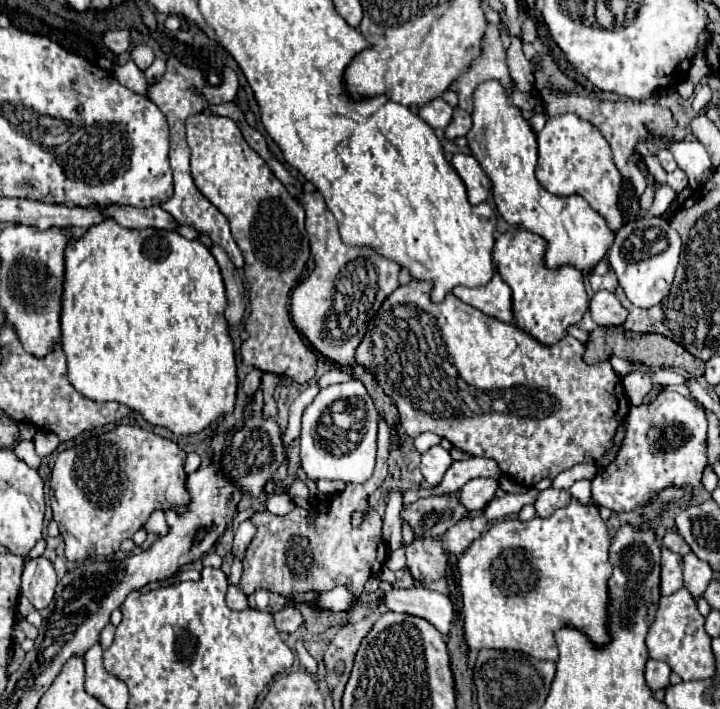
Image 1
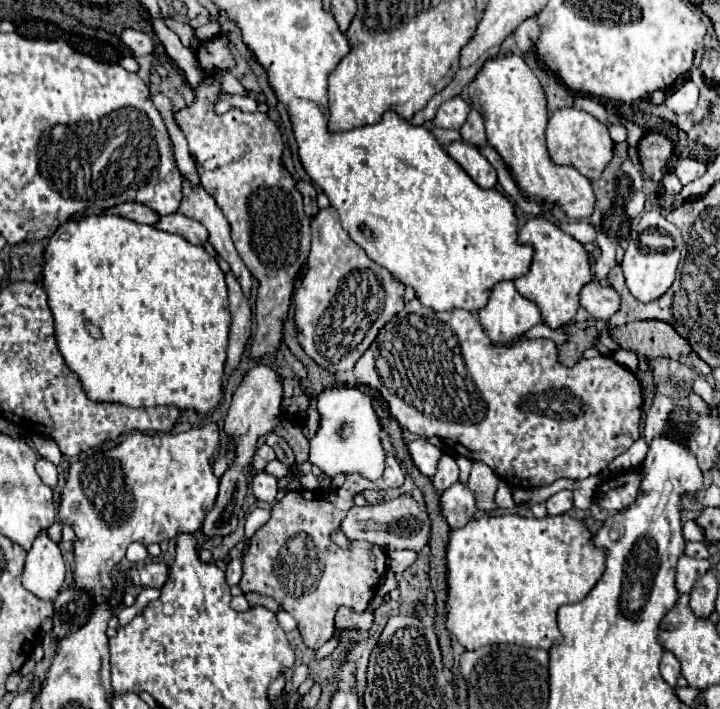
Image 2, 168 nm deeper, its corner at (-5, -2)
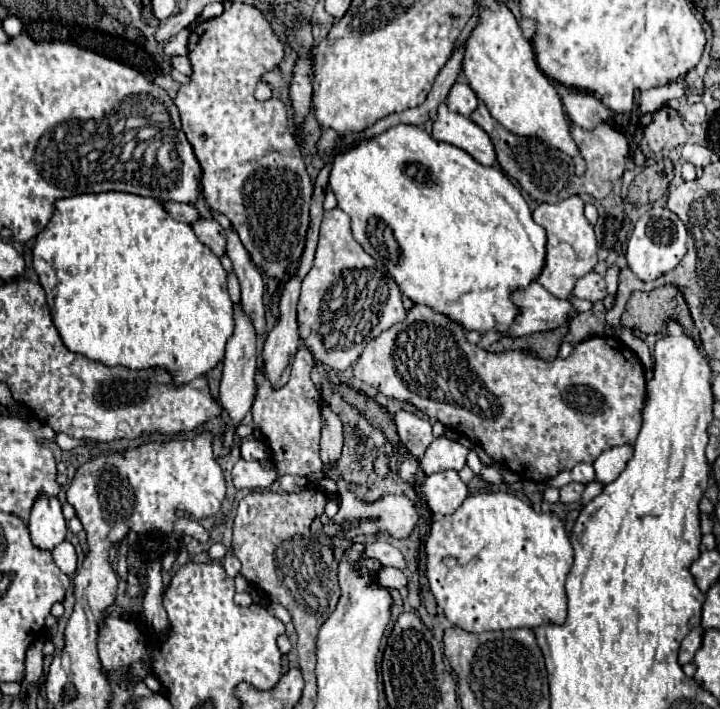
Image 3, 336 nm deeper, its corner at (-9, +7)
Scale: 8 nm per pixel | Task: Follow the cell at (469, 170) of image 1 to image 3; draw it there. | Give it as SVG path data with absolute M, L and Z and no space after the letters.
M444 103L442 107L438 107L438 117L434 121L432 135L438 141L464 149L480 165L486 165L486 167L496 165L496 153L494 153L494 145L490 137L468 117L448 111Z

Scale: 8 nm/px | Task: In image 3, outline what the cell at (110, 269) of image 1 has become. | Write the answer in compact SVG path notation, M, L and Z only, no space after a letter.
M98 193L98 195L76 195L76 197L68 197L68 199L58 199L54 217L50 219L48 227L44 231L40 231L36 237L34 269L38 273L40 285L46 291L52 321L54 321L64 345L72 353L84 355L92 361L100 361L106 367L122 365L132 371L160 367L170 373L176 387L182 387L196 377L208 375L224 359L224 345L234 331L232 299L226 289L226 271L224 271L220 259L204 243L200 243L196 239L192 227L188 223L170 219L170 215L166 215L162 205L152 197L140 197L140 195L130 195L130 193Z

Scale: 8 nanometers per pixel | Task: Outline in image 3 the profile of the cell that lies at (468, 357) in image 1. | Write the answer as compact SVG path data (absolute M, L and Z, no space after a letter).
M412 305L412 309L408 309L408 317L402 323L392 325L390 329L386 329L384 333L380 333L376 339L372 339L360 359L354 363L354 377L372 385L374 389L378 389L380 393L384 393L386 397L392 397L396 401L402 403L410 403L414 405L418 411L422 411L424 415L428 415L434 421L440 421L444 427L452 429L454 433L460 433L464 437L468 437L472 443L476 443L478 447L482 447L492 459L496 459L498 463L504 463L504 467L512 473L516 473L520 479L528 479L528 481L536 481L536 483L546 483L548 479L556 477L560 471L568 471L578 463L594 463L604 451L618 447L618 445L634 445L634 439L638 437L638 431L642 427L642 409L644 409L644 401L646 401L646 379L644 379L644 367L640 363L640 359L636 357L636 353L626 347L622 343L622 339L606 335L606 337L592 337L582 341L566 359L554 359L554 361L544 361L542 357L538 357L534 351L530 349L516 349L516 351L502 351L502 353L490 353L478 345L468 343L466 339L466 329L452 321L450 317L434 311L428 305Z

